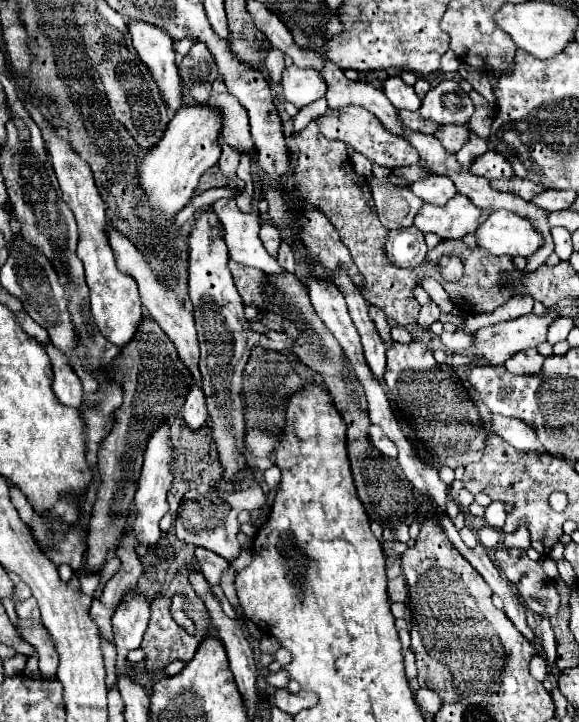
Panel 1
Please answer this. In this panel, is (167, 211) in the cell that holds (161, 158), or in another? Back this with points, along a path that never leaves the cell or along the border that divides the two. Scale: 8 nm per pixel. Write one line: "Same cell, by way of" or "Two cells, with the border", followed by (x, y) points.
Same cell, by way of (164, 185)

